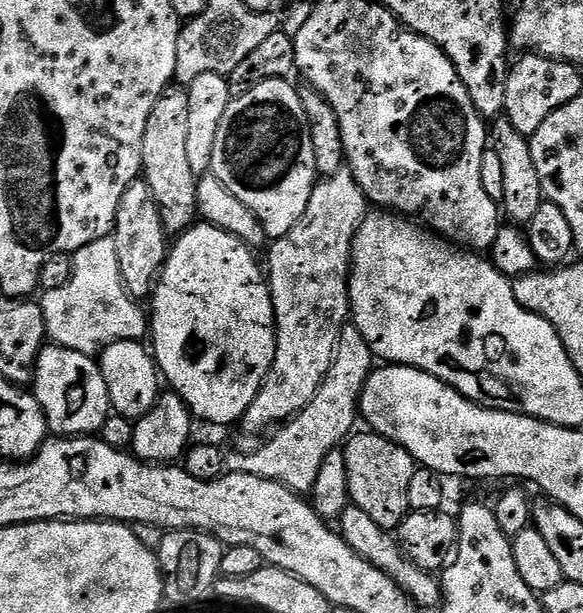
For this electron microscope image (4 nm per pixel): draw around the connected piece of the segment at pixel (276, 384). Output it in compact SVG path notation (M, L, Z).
M351 174L333 176L317 183L306 206L306 214L302 214L294 230L271 241L268 264L266 260L266 283L272 292L274 306L274 359L260 393L238 421L238 428L242 431L256 436L259 432L267 433L275 429L300 415L300 411L325 387L328 372L336 361L340 335L349 323L352 310L352 300L348 296L348 278L352 274L352 243L369 211L368 195L355 177Z

